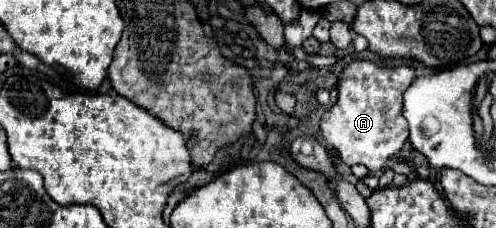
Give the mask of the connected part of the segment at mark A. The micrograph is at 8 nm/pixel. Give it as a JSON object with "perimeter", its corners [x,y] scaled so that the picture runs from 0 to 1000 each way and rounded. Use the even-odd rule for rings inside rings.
{"perimeter":[[[740,263],[708,272],[683,342],[683,430],[647,518],[647,588],[663,614],[663,649],[683,667],[692,719],[732,719],[744,746],[768,746],[776,711],[800,675],[821,614],[821,526],[808,509],[813,404],[833,360],[837,316],[825,289],[768,298]]]}

